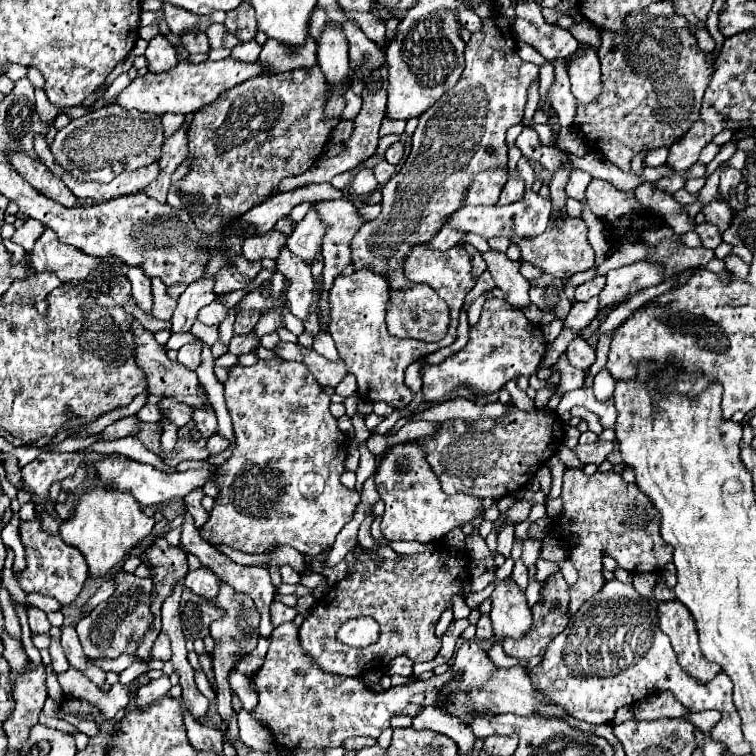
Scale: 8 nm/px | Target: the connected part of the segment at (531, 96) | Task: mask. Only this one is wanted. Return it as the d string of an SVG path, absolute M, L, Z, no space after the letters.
M535 81L528 89L528 100L524 112L524 119L532 121L533 116L538 109L539 100L539 83Z

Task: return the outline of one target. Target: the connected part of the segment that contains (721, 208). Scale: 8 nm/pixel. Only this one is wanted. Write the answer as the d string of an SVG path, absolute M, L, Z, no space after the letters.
M713 200L709 206L705 206L703 214L705 214L707 222L711 222L719 228L719 232L725 232L731 224L731 218L733 218L733 210L729 208L729 204L717 202L717 200Z

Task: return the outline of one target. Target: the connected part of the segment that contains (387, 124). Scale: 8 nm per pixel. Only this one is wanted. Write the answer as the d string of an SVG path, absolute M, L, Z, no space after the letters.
M385 118L383 124L381 124L379 134L381 136L387 136L387 134L403 134L405 124L407 124L405 120L389 120L389 118Z

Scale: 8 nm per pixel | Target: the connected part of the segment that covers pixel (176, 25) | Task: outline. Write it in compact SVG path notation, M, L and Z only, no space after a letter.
M163 4L163 12L165 12L165 22L169 24L173 34L183 34L187 30L193 30L199 22L197 14L189 14L187 10L181 10L173 4Z

